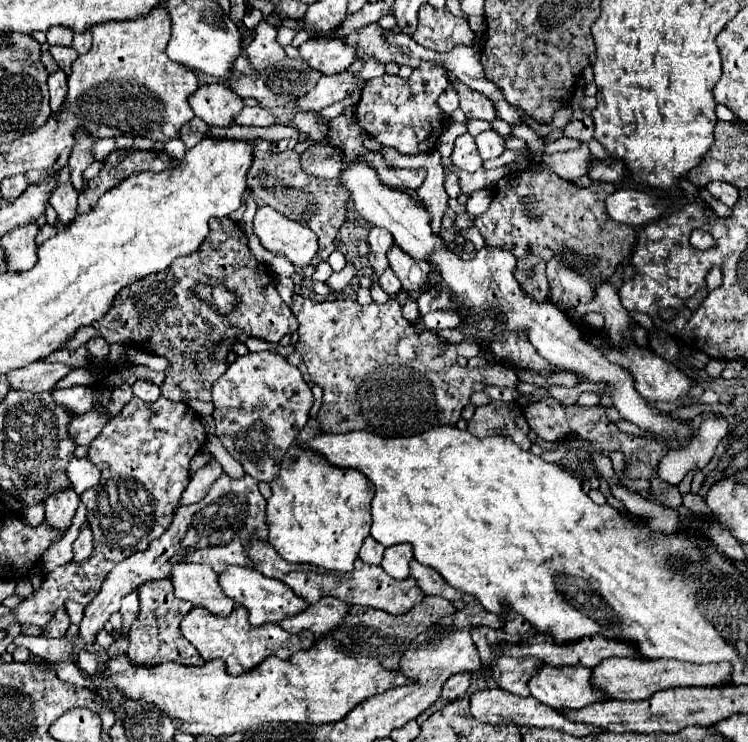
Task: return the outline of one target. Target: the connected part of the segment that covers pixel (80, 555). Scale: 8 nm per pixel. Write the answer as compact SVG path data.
M83 522L77 540L73 542L73 560L75 562L85 562L93 554L93 534L87 522Z

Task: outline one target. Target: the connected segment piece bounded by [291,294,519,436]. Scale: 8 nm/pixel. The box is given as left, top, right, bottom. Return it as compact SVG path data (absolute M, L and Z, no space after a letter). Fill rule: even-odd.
M293 294L291 312L299 320L299 340L295 344L295 352L301 354L311 382L323 388L323 404L317 420L321 430L329 434L365 430L379 436L409 436L425 432L433 426L455 426L461 418L461 410L469 404L471 394L483 392L487 386L515 388L519 382L517 374L501 364L489 364L487 368L461 368L457 364L455 344L439 340L433 330L419 332L401 316L395 300L381 306L375 302L361 306L355 300L313 302Z

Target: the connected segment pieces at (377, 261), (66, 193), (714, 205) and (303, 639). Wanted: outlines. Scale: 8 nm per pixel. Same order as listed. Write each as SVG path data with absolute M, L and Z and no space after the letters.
M371 228L369 232L369 262L373 266L373 280L379 280L381 272L389 266L387 262L387 250L393 246L393 240L391 240L391 234L387 230L381 230L381 228Z
M63 166L59 170L57 180L59 180L59 184L51 190L51 200L49 202L53 204L53 208L59 216L59 222L69 224L77 216L77 196L79 196L79 192L71 184L67 166Z
M702 188L700 190L700 198L702 200L703 198L707 198L704 199L706 201L706 204L711 207L719 217L727 218L727 216L731 215L731 208L727 207L726 205L715 199L708 191L706 191L706 188Z
M193 608L183 618L181 632L197 648L197 652L201 654L201 658L205 662L221 658L227 664L227 672L233 674L233 676L241 676L241 674L253 670L267 656L279 656L283 660L285 658L289 660L295 652L309 650L315 644L315 636L309 634L309 632L303 632L301 636L295 636L295 634L285 632L277 624L267 624L267 626L259 626L259 628L251 626L245 608L235 608L233 614L227 616L227 618L219 618L211 612L207 612L207 608Z

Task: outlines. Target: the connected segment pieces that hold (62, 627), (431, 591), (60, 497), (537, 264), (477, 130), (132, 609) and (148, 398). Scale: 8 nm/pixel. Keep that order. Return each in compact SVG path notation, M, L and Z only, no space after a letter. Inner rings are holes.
M59 608L59 612L55 612L51 622L47 626L43 626L41 636L45 636L45 638L63 638L69 624L71 624L71 620L69 620L65 608Z
M411 560L411 576L417 580L419 588L429 596L441 596L451 602L463 598L463 592L459 592L457 588L451 588L447 584L447 580L443 580L443 576L439 576L439 572L433 572L433 568L427 568L427 566L419 564L417 560Z
M73 488L49 496L45 502L45 522L53 524L53 528L59 528L61 532L69 530L77 504L79 504L79 496L75 494Z
M539 256L519 258L517 266L515 266L515 280L523 288L523 292L527 292L527 296L531 296L533 300L549 302L549 296L551 296L549 294L549 280L545 276L545 264L543 264L543 260L539 260ZM525 266L531 266L535 270L535 274L525 276Z
M473 119L467 123L467 132L475 137L485 130L492 130L492 124L487 121Z
M131 592L127 594L123 600L121 600L121 616L123 616L123 626L129 628L131 622L137 618L139 614L139 600L137 600L137 592Z
M137 380L133 384L133 394L145 402L155 402L161 396L161 390L159 390L159 386L155 386L147 380Z

